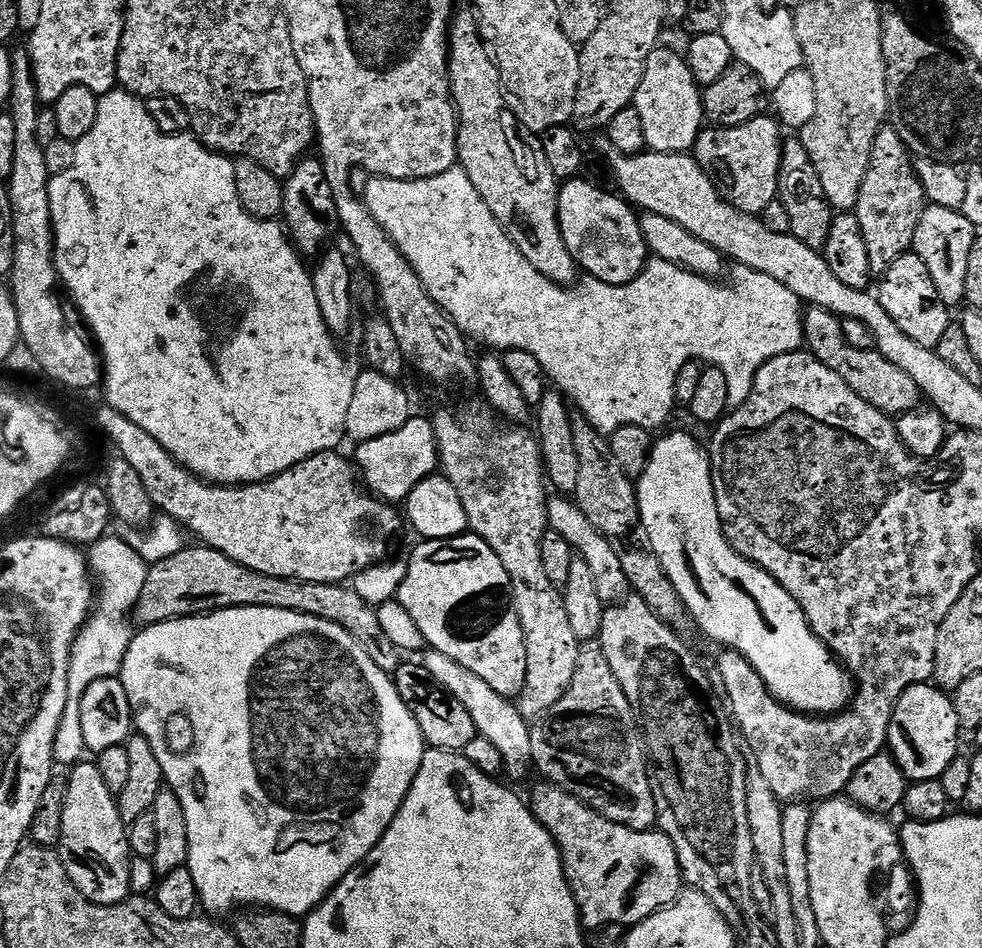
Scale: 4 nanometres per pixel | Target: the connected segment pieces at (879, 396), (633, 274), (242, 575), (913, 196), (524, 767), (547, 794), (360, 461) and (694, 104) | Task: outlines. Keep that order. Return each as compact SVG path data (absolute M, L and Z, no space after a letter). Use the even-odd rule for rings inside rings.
M815 306L809 307L804 313L804 338L807 351L816 356L818 362L822 362L822 366L830 366L830 370L837 372L842 382L846 382L846 386L850 386L850 390L858 394L858 398L870 402L870 406L874 406L879 412L899 418L921 407L922 393L918 382L914 382L914 378L910 378L906 370L894 366L890 358L886 358L875 348L854 350L854 346L850 346L844 340L841 317L835 316L833 312Z
M585 178L565 180L560 184L558 218L562 238L572 259L588 271L593 280L607 284L628 284L638 279L650 259L637 209L619 195L611 196Z
M185 546L173 557L165 558L157 564L151 565L146 578L146 586L142 586L142 594L136 603L134 620L137 625L147 626L161 624L167 620L181 620L187 616L207 616L210 612L219 612L221 608L277 608L278 610L294 610L298 614L310 614L326 618L326 622L334 622L342 626L356 639L374 658L378 670L394 674L402 663L402 653L399 648L390 642L390 638L382 631L382 625L378 622L376 608L362 600L352 586L342 584L319 584L318 582L302 582L301 580L287 580L286 578L274 578L270 574L258 574L222 554L216 548L207 546Z
M885 126L874 138L874 150L866 178L862 182L860 197L854 209L858 226L866 238L866 250L870 250L870 266L873 273L882 274L899 256L912 251L914 230L926 207L922 182L916 176L914 157L896 133L895 128Z
M431 650L425 651L423 656L424 668L430 670L430 674L434 674L434 678L438 678L438 682L442 682L442 686L446 686L446 690L450 690L462 706L466 706L466 710L470 710L477 733L490 738L491 744L502 753L506 776L512 780L524 780L528 775L533 775L532 728L519 707L509 697L498 694L498 690L492 689L487 682L482 682L478 674L470 674L466 666L458 666L454 658L446 658L446 654Z
M539 782L532 788L532 800L530 807L538 822L554 838L554 842L560 851L562 866L566 874L566 882L576 899L576 905L580 911L580 922L585 929L595 930L605 928L611 924L623 924L631 926L641 924L646 918L650 918L663 908L669 908L680 897L685 887L684 874L680 870L678 854L674 842L665 832L653 830L651 832L635 832L618 822L610 822L598 810L586 806L574 794L562 790L562 786Z
M420 414L413 415L394 434L363 441L354 455L354 464L362 477L362 484L371 495L389 502L407 501L408 495L427 476L433 475L440 467L440 451L431 419L423 420ZM400 500L400 501L396 501Z
M656 47L650 58L646 58L646 70L636 91L634 107L642 118L651 151L688 154L695 149L696 140L706 124L702 89L688 68L687 59L674 49L664 47Z

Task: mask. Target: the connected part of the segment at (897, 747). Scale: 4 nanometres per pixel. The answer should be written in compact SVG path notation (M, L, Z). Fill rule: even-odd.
M927 682L910 686L898 698L888 727L887 747L909 781L939 780L946 766L957 759L956 743L960 736L962 729L952 705L952 696Z

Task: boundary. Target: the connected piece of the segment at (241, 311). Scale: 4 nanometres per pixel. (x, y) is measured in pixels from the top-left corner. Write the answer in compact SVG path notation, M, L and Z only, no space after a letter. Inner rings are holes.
M113 90L113 91L110 91L110 92L107 92L107 93L106 93L106 95L104 95L104 96L101 96L101 97L99 97L99 99L98 99L98 118L94 118L94 130L90 130L90 134L86 134L86 138L82 138L82 139L81 139L81 140L77 140L77 141L75 141L75 145L76 145L76 153L75 153L75 154L74 154L74 166L70 166L70 170L66 170L66 174L58 174L58 175L57 175L57 176L53 176L53 177L51 177L51 179L50 179L50 214L51 214L51 215L52 215L52 235L53 235L53 237L54 237L54 239L55 239L55 241L56 241L56 270L57 270L57 273L58 273L58 276L59 276L59 279L60 279L60 280L61 280L61 281L62 281L62 284L63 284L63 287L64 287L64 284L65 284L65 286L66 286L66 287L68 287L68 292L69 292L69 294L70 294L70 295L72 295L72 296L73 296L73 298L74 298L74 299L76 299L76 304L77 304L77 306L78 306L78 307L80 307L80 312L81 312L81 314L82 314L82 315L84 315L84 316L85 316L85 318L86 318L86 319L88 319L88 324L89 324L89 326L90 326L90 327L92 327L92 332L93 332L93 334L94 334L94 335L96 335L96 340L97 340L97 341L96 341L96 340L95 340L95 343L96 343L96 344L97 344L97 345L98 345L98 348L99 348L99 351L100 351L100 352L101 352L101 353L102 353L102 389L103 389L103 388L104 388L104 392L105 392L105 394L106 394L106 395L108 395L108 400L106 400L106 404L107 404L107 407L110 407L110 408L113 408L113 409L114 409L114 410L118 410L118 411L119 411L119 412L121 412L121 413L122 413L122 414L126 414L126 418L130 418L130 422L134 422L134 423L135 423L135 424L137 424L137 425L138 425L138 426L142 426L142 430L146 430L146 431L147 431L147 432L148 432L148 433L149 433L149 434L150 434L150 435L152 435L152 436L153 436L153 438L155 438L155 439L156 439L156 440L157 440L157 442L159 442L159 443L160 443L160 445L161 445L161 446L163 446L163 448L165 448L165 450L167 450L167 451L168 451L168 453L170 453L170 454L171 454L171 455L172 455L172 457L173 457L173 458L175 458L175 460L176 460L176 461L177 461L177 462L178 462L178 463L180 463L180 465L181 465L181 466L182 466L182 467L183 467L183 468L185 468L185 470L186 470L186 471L187 471L187 472L192 472L192 473L194 473L194 474L195 474L195 475L196 475L196 476L198 476L198 477L200 477L200 479L202 479L202 480L207 480L207 481L208 481L208 483L210 483L210 484L214 484L214 485L217 485L217 486L243 486L243 485L246 485L246 484L260 484L260 483L262 483L262 482L263 482L263 481L264 481L264 480L272 480L272 479L273 479L273 478L274 478L274 477L276 477L276 476L277 476L277 475L278 475L278 474L282 474L282 473L283 473L283 472L285 472L285 471L286 471L286 470L290 470L290 469L291 469L291 468L293 468L293 467L294 467L294 466L298 466L298 465L299 465L299 464L301 464L301 463L302 463L302 462L306 462L306 461L307 461L307 460L308 460L308 459L310 459L310 458L311 458L311 456L317 456L317 455L318 455L318 454L322 454L322 453L323 453L323 452L334 452L334 451L337 451L337 449L339 449L339 448L340 448L340 447L341 447L341 446L340 446L340 445L339 445L339 444L340 444L340 443L342 443L342 442L343 442L343 443L345 443L345 440L346 440L346 433L347 433L347 430L348 430L348 427L347 427L347 426L346 426L346 414L350 414L350 401L352 401L352 399L353 399L353 398L354 398L354 390L355 390L355 389L356 389L356 379L358 379L358 377L360 377L360 374L361 374L361 369L360 369L360 368L359 368L359 367L357 367L357 368L355 368L355 366L354 366L354 365L352 365L352 364L351 364L351 362L350 362L350 361L348 361L348 360L347 360L347 358L346 358L346 357L344 357L344 356L343 356L343 354L342 354L342 353L340 353L340 348L339 348L339 346L338 346L338 345L336 345L336 344L339 344L339 343L338 343L338 340L337 340L337 337L335 337L335 336L333 336L333 335L332 335L332 333L331 333L331 332L329 332L329 330L328 330L328 327L327 327L327 326L326 326L326 322L325 322L325 321L324 321L324 319L323 319L323 318L322 318L322 310L318 310L318 298L317 298L317 297L316 297L316 295L315 295L315 294L314 294L314 286L313 286L313 285L312 285L312 274L311 274L311 271L309 271L309 269L308 269L308 268L307 268L307 267L306 267L306 268L305 268L305 269L304 269L304 264L305 264L305 261L304 261L304 260L303 260L303 259L302 259L302 257L301 257L301 255L300 255L300 253L299 253L299 252L297 252L297 251L296 251L296 249L295 249L295 247L294 247L294 245L293 245L293 243L292 243L292 241L291 241L291 239L290 239L290 237L289 237L289 235L288 235L288 233L287 233L287 231L286 231L286 228L285 228L285 225L284 225L284 224L283 224L283 223L280 223L280 222L277 222L277 221L276 221L276 220L259 220L259 219L258 219L258 218L254 218L254 217L253 217L253 216L251 216L251 214L249 214L249 212L247 212L247 210L245 210L245 209L244 209L244 207L243 207L243 206L242 206L242 202L241 202L241 201L240 201L240 199L239 199L239 198L238 198L238 186L237 186L237 185L236 185L236 183L235 183L235 182L234 182L234 163L233 163L233 161L232 161L232 160L231 160L231 159L229 159L229 157L227 157L227 156L222 156L222 155L220 155L220 153L218 153L218 152L212 152L212 151L210 151L210 150L209 150L209 149L208 149L208 148L207 148L207 146L206 146L206 145L205 145L205 144L202 144L202 143L200 143L200 141L199 141L199 140L197 140L197 139L196 139L196 137L195 137L195 135L192 135L192 134L187 134L187 135L188 135L188 136L167 136L167 134L166 134L166 133L164 133L164 132L163 132L163 130L162 130L162 129L160 129L160 128L159 128L159 126L158 126L158 125L156 125L156 120L155 120L155 118L154 118L154 117L152 117L152 116L151 116L151 114L150 114L150 113L148 113L148 108L147 108L147 106L146 106L146 105L144 105L144 104L147 104L147 103L145 103L145 101L144 101L144 100L143 100L143 99L141 99L141 97L138 97L138 96L134 96L134 95L132 95L132 93L130 93L130 92L126 92L126 91L123 91L123 90Z

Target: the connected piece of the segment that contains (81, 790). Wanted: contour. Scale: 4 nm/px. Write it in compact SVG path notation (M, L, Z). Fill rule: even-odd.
M81 762L71 769L64 784L64 809L62 810L62 838L60 839L60 861L70 874L70 882L90 902L102 906L123 904L130 896L130 862L132 848L128 844L128 830L116 805L117 797L102 779L99 763Z

